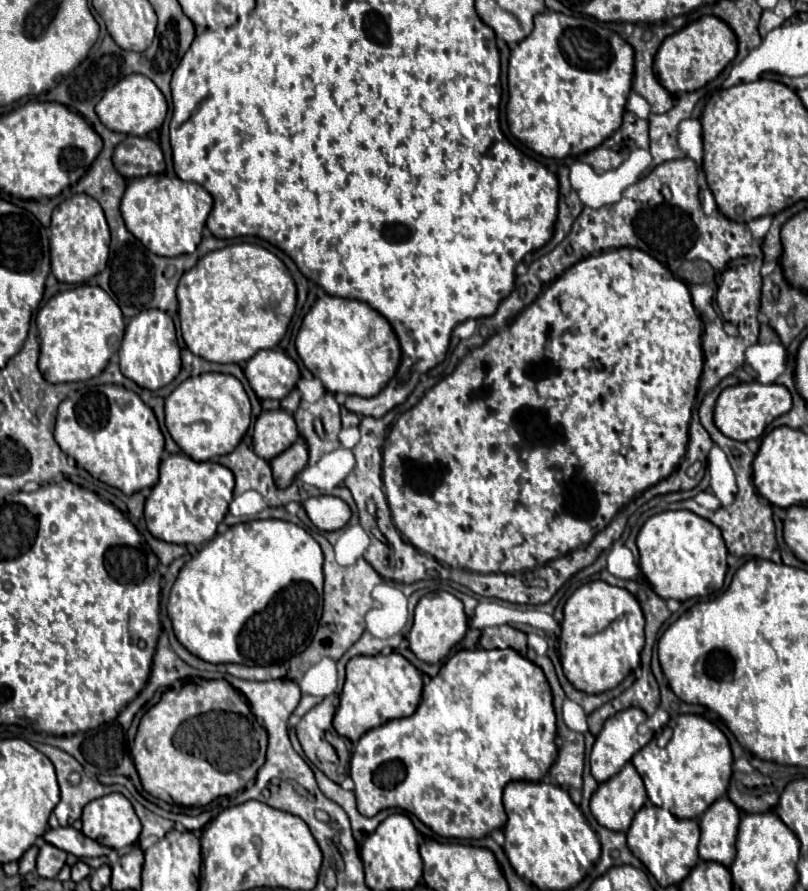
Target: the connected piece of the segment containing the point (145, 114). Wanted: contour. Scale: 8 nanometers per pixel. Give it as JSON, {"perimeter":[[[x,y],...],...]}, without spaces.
{"perimeter":[[[128,75],[122,81],[118,81],[112,89],[108,89],[102,97],[102,101],[96,105],[96,113],[100,121],[116,133],[124,135],[138,135],[146,137],[150,131],[160,129],[164,117],[166,117],[168,105],[162,95],[162,91],[144,75]]]}

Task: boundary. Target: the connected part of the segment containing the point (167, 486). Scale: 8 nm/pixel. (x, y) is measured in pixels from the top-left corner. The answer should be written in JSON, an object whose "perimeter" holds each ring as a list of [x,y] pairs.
{"perimeter":[[[182,453],[166,455],[160,463],[160,481],[152,487],[152,493],[146,499],[146,507],[144,507],[146,527],[152,533],[152,537],[160,541],[176,543],[176,545],[188,545],[188,543],[200,545],[216,535],[216,527],[224,519],[228,505],[232,501],[232,489],[234,489],[234,475],[224,465],[214,463],[214,461],[196,463],[188,455],[182,455]]]}

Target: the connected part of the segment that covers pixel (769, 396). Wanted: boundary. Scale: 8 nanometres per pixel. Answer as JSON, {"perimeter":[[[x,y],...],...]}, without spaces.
{"perimeter":[[[752,381],[752,383],[738,383],[734,387],[726,387],[718,401],[716,401],[716,407],[714,407],[714,423],[716,427],[730,439],[734,441],[752,441],[752,439],[758,439],[764,429],[780,415],[788,413],[792,407],[792,397],[788,393],[786,387],[782,385],[762,385],[758,381]]]}

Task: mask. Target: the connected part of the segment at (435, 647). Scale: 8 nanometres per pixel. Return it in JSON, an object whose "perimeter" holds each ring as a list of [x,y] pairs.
{"perimeter":[[[442,591],[442,593],[432,593],[420,599],[414,611],[414,625],[408,633],[408,643],[414,655],[424,661],[424,663],[440,663],[448,657],[450,649],[458,645],[468,631],[468,617],[464,613],[464,605],[460,599],[454,595]]]}

